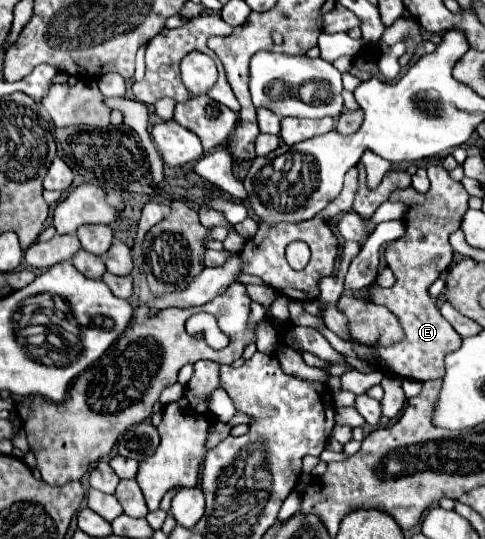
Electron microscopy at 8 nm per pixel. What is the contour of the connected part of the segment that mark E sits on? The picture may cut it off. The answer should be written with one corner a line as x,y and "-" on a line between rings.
428,167
428,179
430,189
426,193
418,193
412,185
392,193
390,201
400,201
406,205
402,215
406,231
400,239
388,243
384,251
386,263
396,275
396,283
392,289
370,289
370,301
386,305
400,319
406,333
406,339
392,347
376,345
378,355
384,365
388,365
388,373
416,381
440,379
444,375
444,357
456,351
462,341
436,309
436,299
428,297
426,291
440,277
440,273
452,265
454,251
448,239
460,229
462,217
468,211
468,193
458,181
452,181
448,171
442,167

